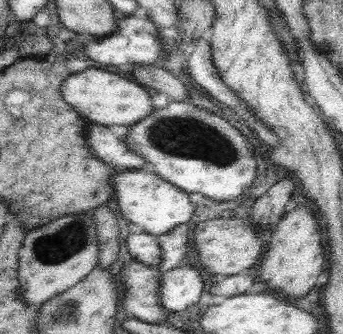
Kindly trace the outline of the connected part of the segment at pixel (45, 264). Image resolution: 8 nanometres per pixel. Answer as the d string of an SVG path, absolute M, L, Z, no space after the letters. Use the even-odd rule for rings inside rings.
M105 204L94 210L87 210L57 218L41 227L24 233L17 254L17 279L19 297L37 307L56 294L73 286L95 265L109 266L119 252L119 228L113 210Z

